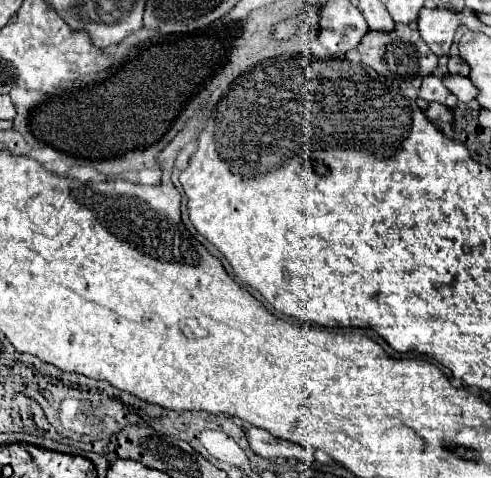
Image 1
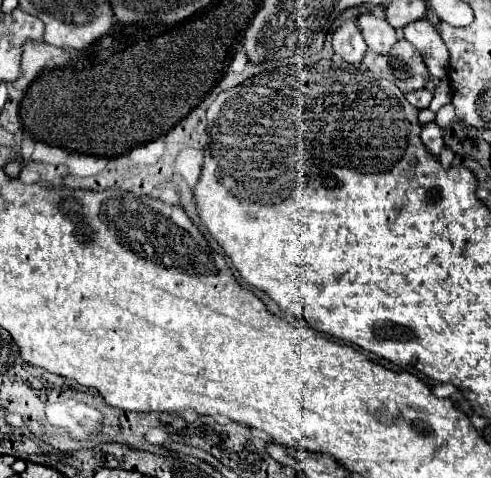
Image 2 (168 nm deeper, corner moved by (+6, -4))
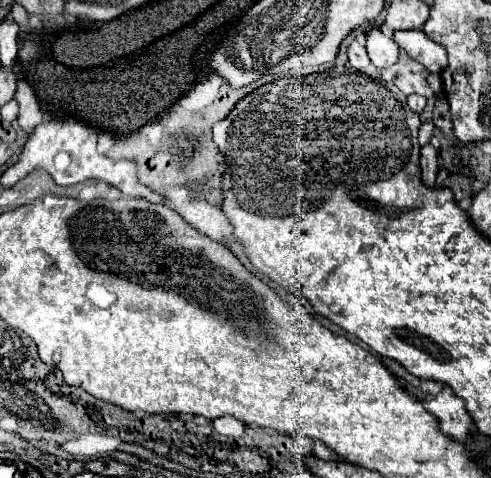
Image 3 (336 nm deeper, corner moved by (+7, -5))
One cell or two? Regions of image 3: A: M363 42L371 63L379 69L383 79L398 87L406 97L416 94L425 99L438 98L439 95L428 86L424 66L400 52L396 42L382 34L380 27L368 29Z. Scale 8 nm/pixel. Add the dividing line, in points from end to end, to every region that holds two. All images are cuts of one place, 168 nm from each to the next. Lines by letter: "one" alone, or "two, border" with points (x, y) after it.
A: two, border (400, 52), (398, 59), (392, 65), (379, 69)

